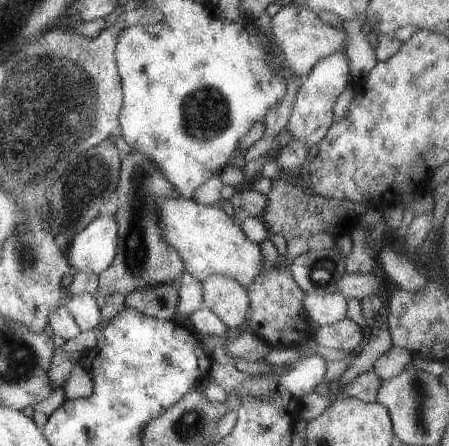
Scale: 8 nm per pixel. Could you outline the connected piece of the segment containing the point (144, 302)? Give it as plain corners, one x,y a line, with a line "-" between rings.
166,283
129,293
124,306
150,317
169,320
176,314
177,299
178,283

